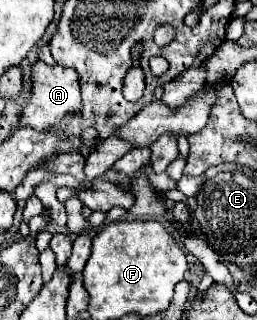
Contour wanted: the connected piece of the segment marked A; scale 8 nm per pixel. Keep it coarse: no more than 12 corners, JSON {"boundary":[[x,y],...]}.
{"boundary":[[32,66],[22,126],[52,132],[82,108],[74,68]]}

